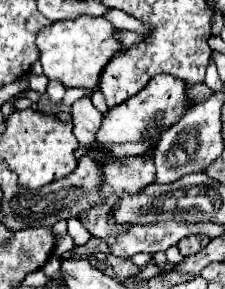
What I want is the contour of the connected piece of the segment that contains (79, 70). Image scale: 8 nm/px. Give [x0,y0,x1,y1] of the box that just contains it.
[36,16,122,88]

